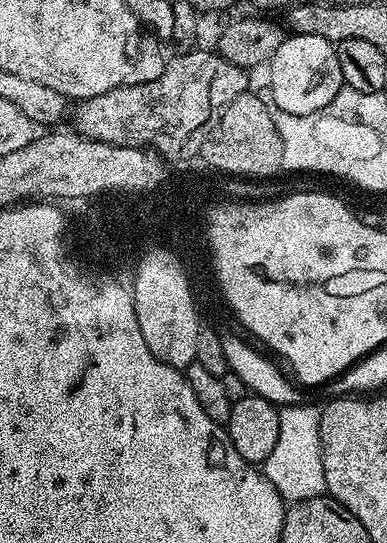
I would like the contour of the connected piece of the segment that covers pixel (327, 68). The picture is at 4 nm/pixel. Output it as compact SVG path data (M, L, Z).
M317 34L284 35L283 41L269 57L270 64L271 69L267 72L267 80L271 83L270 103L278 111L288 112L289 115L305 115L321 110L344 87L335 44L325 38L317 38Z

